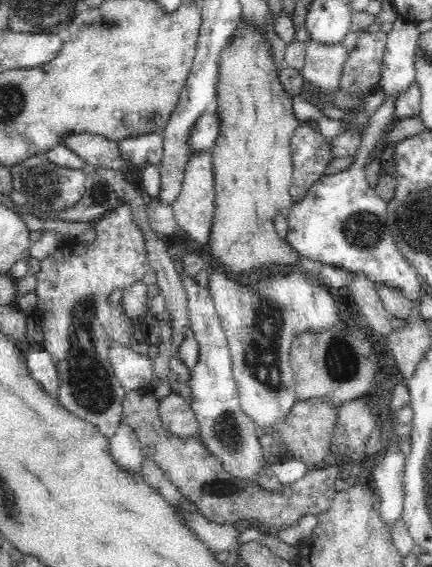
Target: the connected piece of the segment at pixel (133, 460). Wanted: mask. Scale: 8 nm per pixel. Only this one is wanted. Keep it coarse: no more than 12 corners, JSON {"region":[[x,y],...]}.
{"region":[[120,424],[110,438],[115,462],[141,472],[145,460],[136,432]]}

